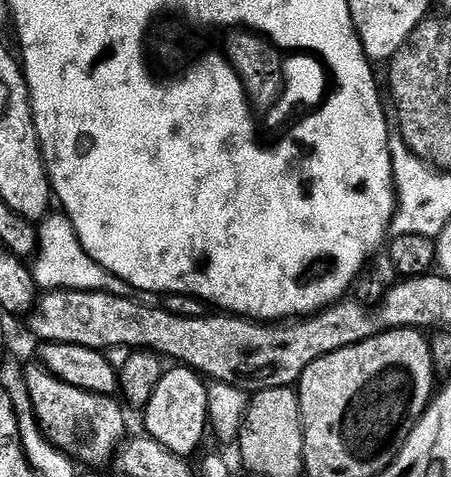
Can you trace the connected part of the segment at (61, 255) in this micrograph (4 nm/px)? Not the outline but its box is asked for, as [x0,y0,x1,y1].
[30,214,161,307]

